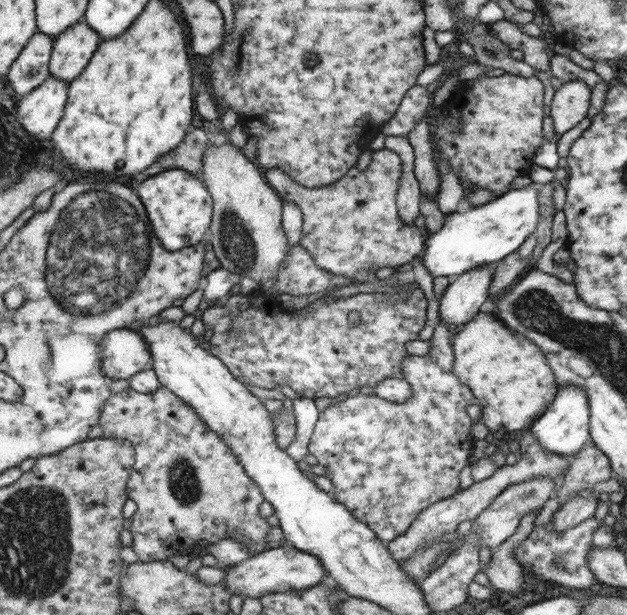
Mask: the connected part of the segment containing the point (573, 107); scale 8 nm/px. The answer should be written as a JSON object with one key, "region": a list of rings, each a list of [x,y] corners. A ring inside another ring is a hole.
{"region":[[[582,80],[562,83],[553,93],[548,115],[552,118],[553,132],[558,137],[568,128],[576,126],[588,108],[590,90]]]}

